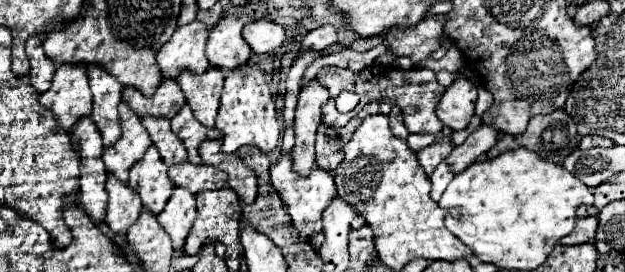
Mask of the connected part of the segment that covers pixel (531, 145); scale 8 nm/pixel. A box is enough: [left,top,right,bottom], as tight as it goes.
[486,109,578,165]

